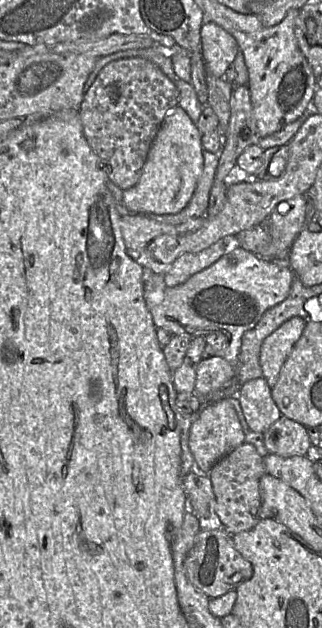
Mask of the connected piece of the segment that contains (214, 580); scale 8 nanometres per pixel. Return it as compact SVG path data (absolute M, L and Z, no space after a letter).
M223 527L201 529L195 537L194 544L184 559L184 570L190 583L209 599L235 590L236 586L251 578L253 568L235 549L232 535Z

